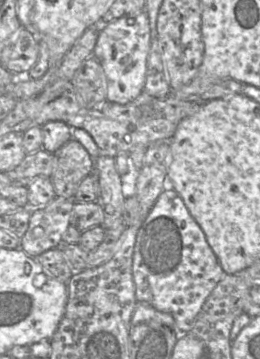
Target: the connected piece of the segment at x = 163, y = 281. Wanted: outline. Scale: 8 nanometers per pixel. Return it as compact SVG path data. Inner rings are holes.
M169 185L159 195L139 228L133 252L135 297L173 316L180 333L188 333L224 271L205 234L180 195Z

